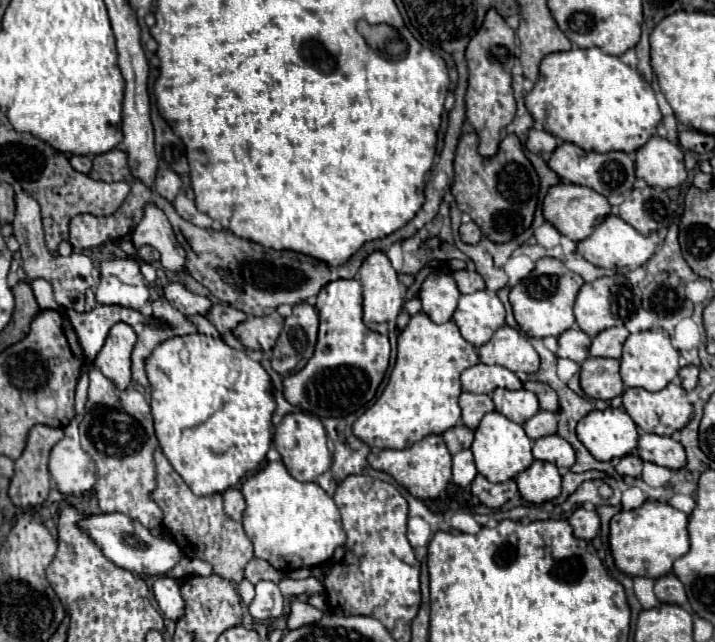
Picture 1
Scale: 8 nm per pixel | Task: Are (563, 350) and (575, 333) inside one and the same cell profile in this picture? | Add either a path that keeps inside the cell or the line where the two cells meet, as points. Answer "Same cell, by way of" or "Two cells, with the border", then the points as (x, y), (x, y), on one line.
Same cell, by way of (569, 342)

